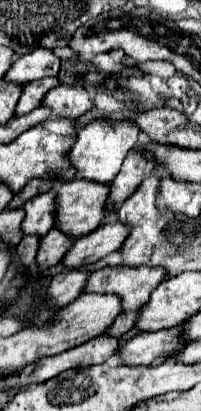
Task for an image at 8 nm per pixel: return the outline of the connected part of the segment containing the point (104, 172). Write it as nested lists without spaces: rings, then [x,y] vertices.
[[[108,119],[90,121],[88,125],[84,125],[78,131],[76,145],[70,151],[70,159],[72,159],[74,167],[78,169],[80,177],[100,181],[100,183],[112,181],[114,175],[118,175],[126,153],[138,145],[138,135],[140,135],[140,127],[130,119],[124,119],[124,121],[108,121]]]

